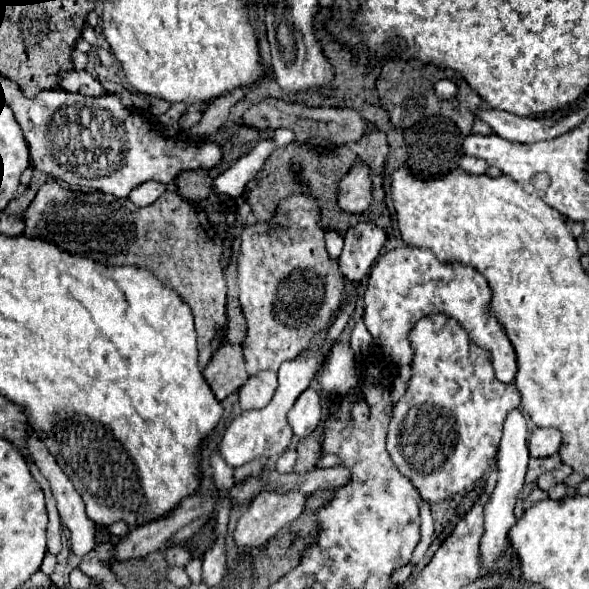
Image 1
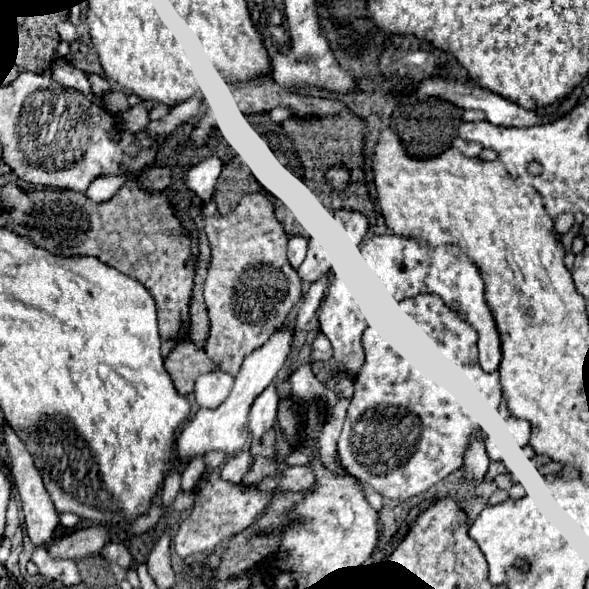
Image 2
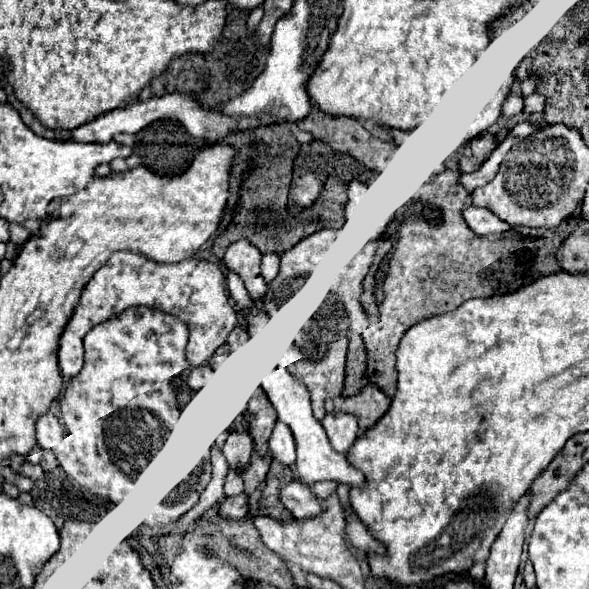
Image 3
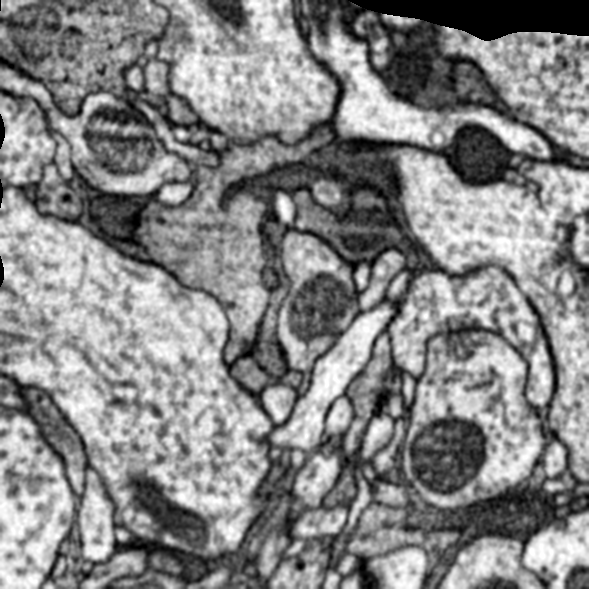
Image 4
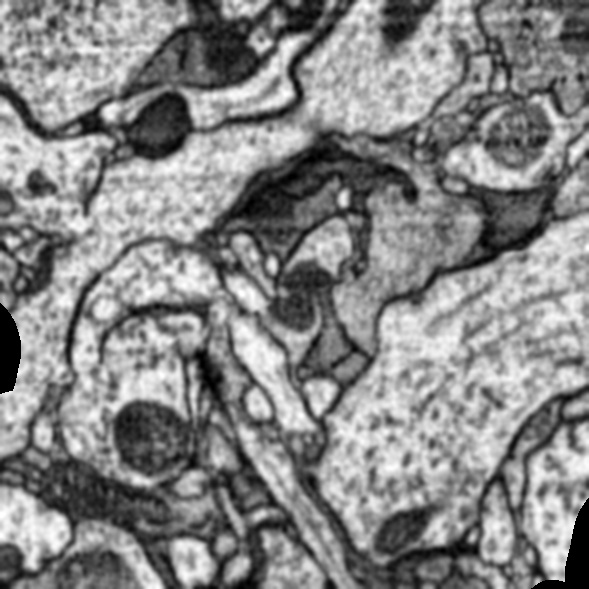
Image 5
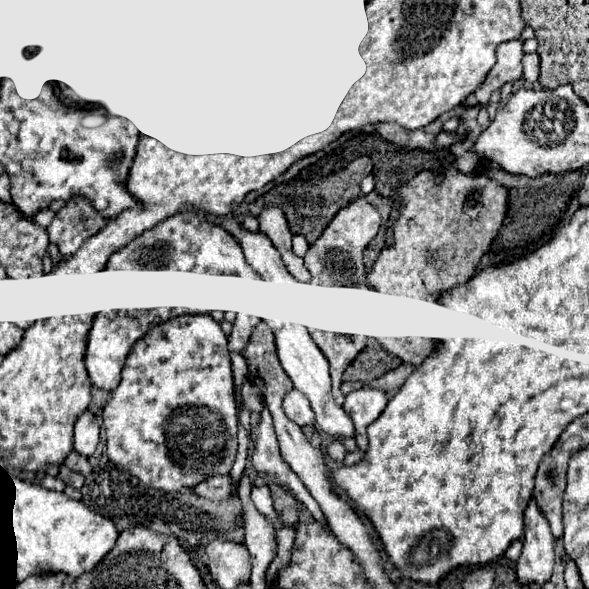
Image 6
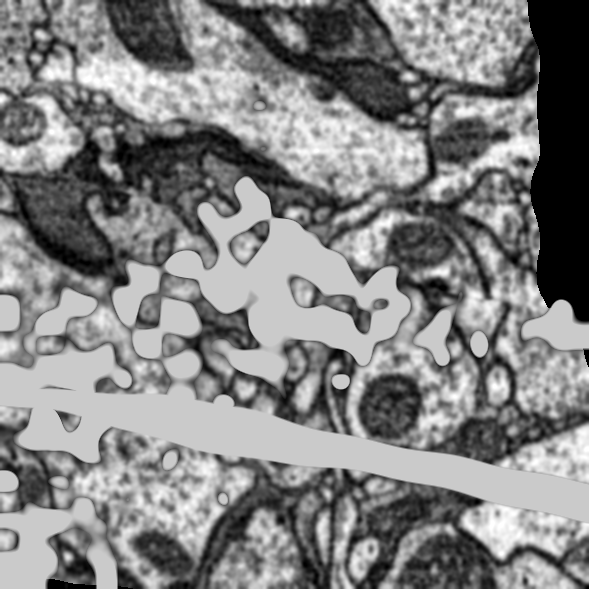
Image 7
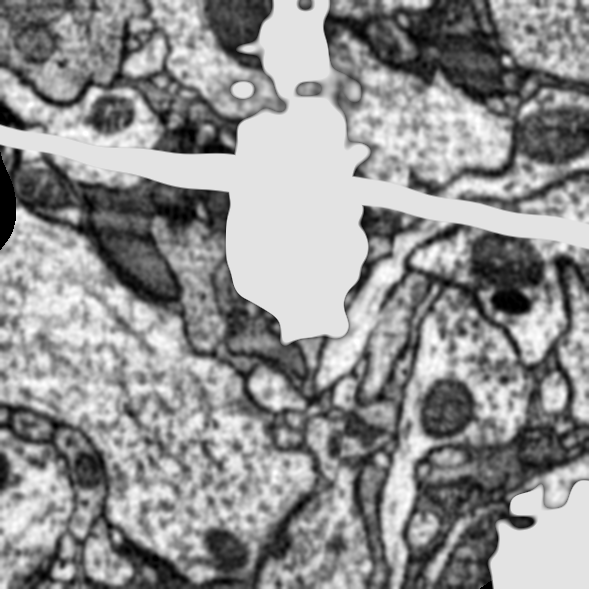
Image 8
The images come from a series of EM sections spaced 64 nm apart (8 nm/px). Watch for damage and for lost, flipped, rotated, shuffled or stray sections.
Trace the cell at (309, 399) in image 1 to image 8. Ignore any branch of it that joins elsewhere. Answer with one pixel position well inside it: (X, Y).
(347, 392)

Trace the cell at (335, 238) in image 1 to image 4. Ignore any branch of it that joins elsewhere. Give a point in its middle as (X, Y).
(362, 271)

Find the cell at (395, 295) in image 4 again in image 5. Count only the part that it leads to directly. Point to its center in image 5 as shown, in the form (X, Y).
(228, 260)

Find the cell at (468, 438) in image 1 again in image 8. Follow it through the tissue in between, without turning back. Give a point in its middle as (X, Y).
(468, 391)

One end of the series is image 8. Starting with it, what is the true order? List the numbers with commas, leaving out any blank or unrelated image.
8, 7, 6, 5, 4, 3, 2, 1

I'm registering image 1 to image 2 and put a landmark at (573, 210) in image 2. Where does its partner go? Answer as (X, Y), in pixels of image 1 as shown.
(584, 221)

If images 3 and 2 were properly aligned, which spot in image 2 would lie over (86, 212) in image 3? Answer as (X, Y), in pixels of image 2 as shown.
(499, 199)

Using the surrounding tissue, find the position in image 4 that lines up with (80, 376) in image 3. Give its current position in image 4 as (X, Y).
(528, 406)

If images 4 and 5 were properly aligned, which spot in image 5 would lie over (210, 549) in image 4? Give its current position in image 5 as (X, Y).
(382, 545)

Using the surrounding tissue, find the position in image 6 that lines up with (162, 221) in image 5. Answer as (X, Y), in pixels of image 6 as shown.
(191, 194)

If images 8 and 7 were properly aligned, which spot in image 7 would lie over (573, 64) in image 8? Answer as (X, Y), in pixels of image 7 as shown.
(478, 66)

